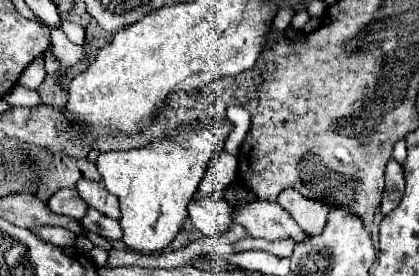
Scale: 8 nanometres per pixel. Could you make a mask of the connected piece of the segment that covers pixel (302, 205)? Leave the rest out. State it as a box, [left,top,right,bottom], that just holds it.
[278,189,330,235]

